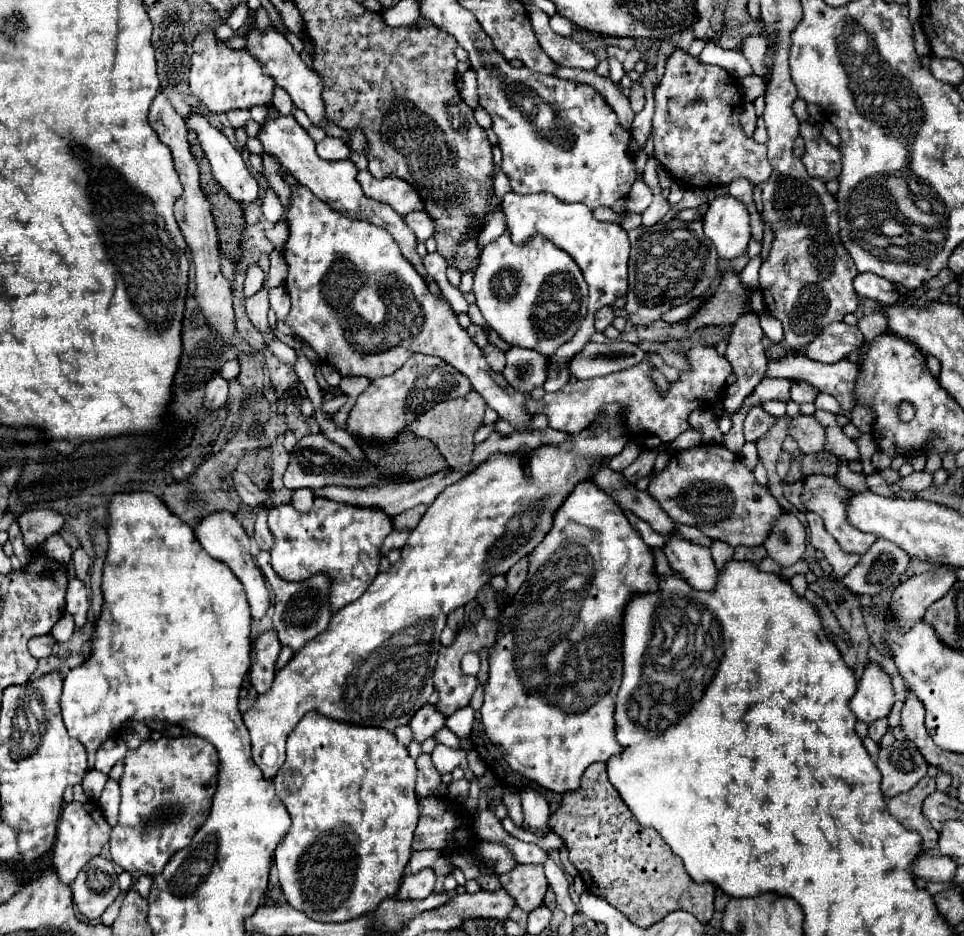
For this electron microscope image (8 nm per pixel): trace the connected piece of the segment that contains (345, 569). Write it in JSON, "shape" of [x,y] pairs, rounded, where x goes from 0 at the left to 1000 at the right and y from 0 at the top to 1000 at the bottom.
{"shape":[[[328,531],[320,548],[309,548],[303,540],[280,544],[278,563],[286,574],[280,593],[288,616],[295,621],[315,621],[336,610],[344,621],[359,619],[359,625],[344,625],[342,629],[344,651],[351,653],[371,640],[392,614],[394,584],[407,567],[407,554],[394,542],[369,542]]]}

